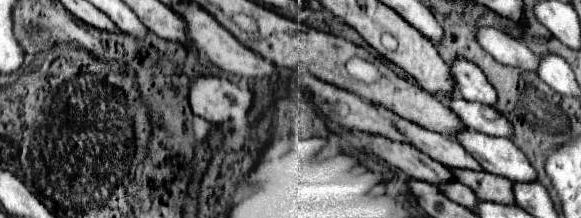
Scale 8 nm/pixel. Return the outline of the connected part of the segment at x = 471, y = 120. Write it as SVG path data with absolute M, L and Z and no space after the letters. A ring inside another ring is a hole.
M448 95L446 99L440 97L448 109L452 109L452 113L456 113L456 117L460 117L460 121L464 121L464 125L494 135L494 137L508 137L508 133L512 133L512 129L508 129L508 123L504 121L504 117L500 117L500 113L496 113L494 107L482 105L482 103L474 103L474 101L466 101L462 97L456 95Z

